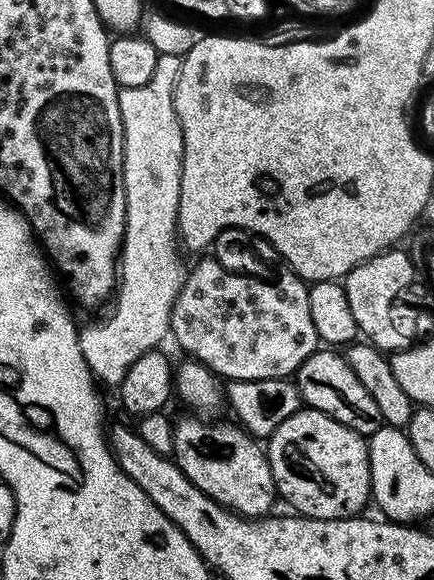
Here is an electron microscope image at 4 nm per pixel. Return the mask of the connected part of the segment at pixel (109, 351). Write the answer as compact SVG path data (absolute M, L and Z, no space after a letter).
M160 54L157 60L157 68L153 76L149 76L149 84L141 84L141 88L122 88L119 91L119 111L123 121L123 183L125 184L125 232L123 233L123 244L119 247L119 261L117 263L117 285L113 291L113 301L110 303L111 311L104 318L85 325L79 331L79 343L81 344L81 356L85 356L85 364L89 364L91 373L104 387L118 388L125 380L129 368L142 354L162 347L163 337L166 339L171 332L171 313L173 304L181 292L183 282L187 278L185 266L179 263L181 246L177 241L177 208L179 207L179 193L181 192L181 172L183 171L183 129L177 120L177 108L175 107L175 85L181 72L182 58L177 56L165 56Z

